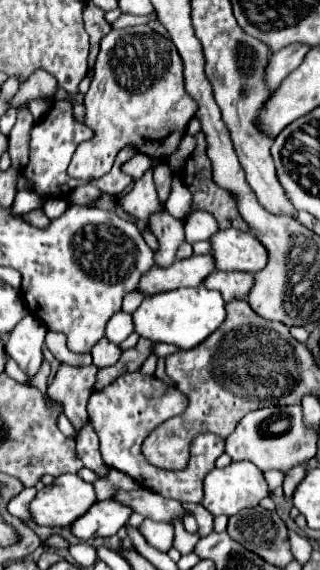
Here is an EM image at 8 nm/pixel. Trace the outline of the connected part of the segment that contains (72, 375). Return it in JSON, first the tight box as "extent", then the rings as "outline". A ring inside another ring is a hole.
{"extent":[47,364,97,430],"outline":[[[61,364],[53,382],[47,388],[47,394],[63,404],[65,416],[79,430],[87,420],[87,400],[95,386],[97,366],[91,364],[87,368],[75,368],[69,364]]]}

